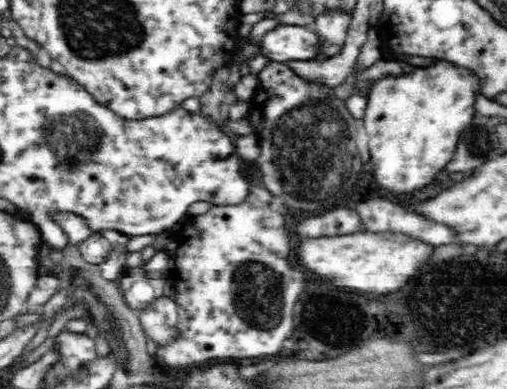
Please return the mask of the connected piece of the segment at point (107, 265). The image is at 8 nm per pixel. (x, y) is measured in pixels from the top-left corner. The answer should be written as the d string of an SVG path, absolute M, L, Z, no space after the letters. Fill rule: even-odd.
M102 231L102 235L109 241L111 248L108 257L97 265L100 268L101 277L115 283L127 282L130 272L126 267L126 261L128 261L128 243L131 237L117 231Z

